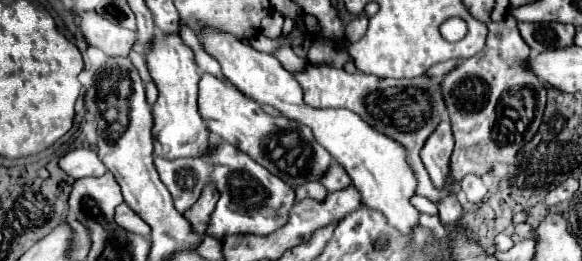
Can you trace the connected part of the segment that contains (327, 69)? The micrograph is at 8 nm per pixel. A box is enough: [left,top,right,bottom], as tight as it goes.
[294,62,448,204]

